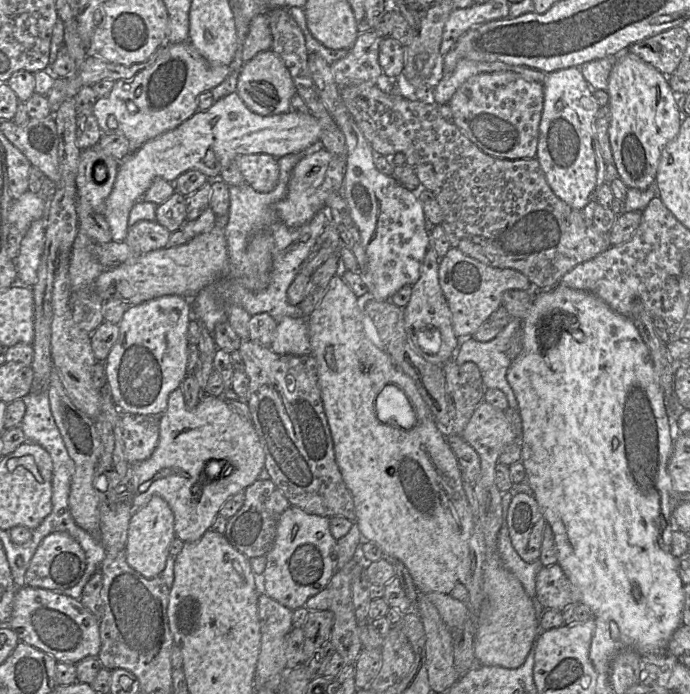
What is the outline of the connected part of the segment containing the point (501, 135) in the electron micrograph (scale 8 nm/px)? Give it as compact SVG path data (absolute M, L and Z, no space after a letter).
M507 71L480 73L470 77L457 89L448 106L453 114L453 123L480 150L493 157L516 160L536 157L543 101L541 83L527 81L519 74Z

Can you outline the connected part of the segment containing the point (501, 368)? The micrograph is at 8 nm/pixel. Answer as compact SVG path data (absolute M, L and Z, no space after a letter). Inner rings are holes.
M511 316L509 323L503 327L501 332L492 340L480 342L470 337L463 341L455 349L454 362L461 365L465 362L474 363L481 374L482 383L487 388L496 388L501 390L507 398L509 407L518 410L518 401L509 385L506 374L512 361L518 356L522 350L523 320Z

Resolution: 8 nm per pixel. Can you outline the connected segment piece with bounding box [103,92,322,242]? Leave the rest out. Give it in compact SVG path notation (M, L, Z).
M237 92L217 100L206 111L197 111L173 130L144 143L120 162L116 180L106 200L103 215L109 224L112 241L122 242L128 233L132 207L142 199L156 177L173 183L183 173L197 170L210 181L220 179L222 169L239 155L269 154L280 158L290 153L310 150L320 144L322 126L310 112L290 110L262 116L248 109Z

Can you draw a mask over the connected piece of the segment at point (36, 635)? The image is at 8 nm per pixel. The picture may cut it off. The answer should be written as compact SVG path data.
M27 585L17 588L8 625L19 640L54 657L57 662L77 664L88 656L97 657L101 640L100 621L79 599Z

